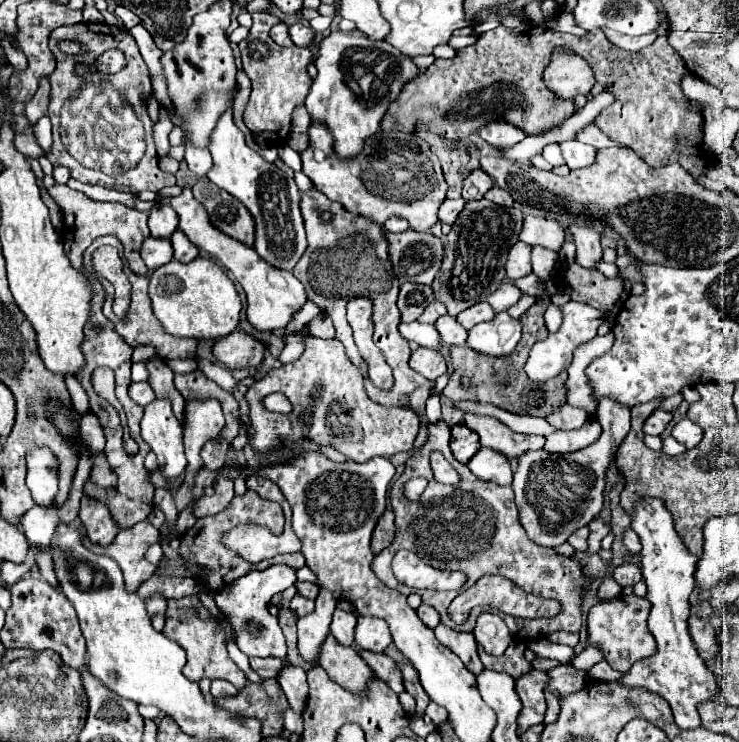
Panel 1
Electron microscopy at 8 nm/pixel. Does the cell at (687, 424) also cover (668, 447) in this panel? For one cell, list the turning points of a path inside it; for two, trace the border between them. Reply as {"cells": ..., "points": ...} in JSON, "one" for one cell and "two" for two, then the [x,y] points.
{"cells":"two","points":[[671,436],[673,436],[679,443],[682,443],[688,450]]}

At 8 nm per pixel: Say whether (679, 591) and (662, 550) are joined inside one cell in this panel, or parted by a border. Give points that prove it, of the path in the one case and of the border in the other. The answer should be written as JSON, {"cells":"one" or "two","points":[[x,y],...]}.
{"cells":"one","points":[[671,583]]}

